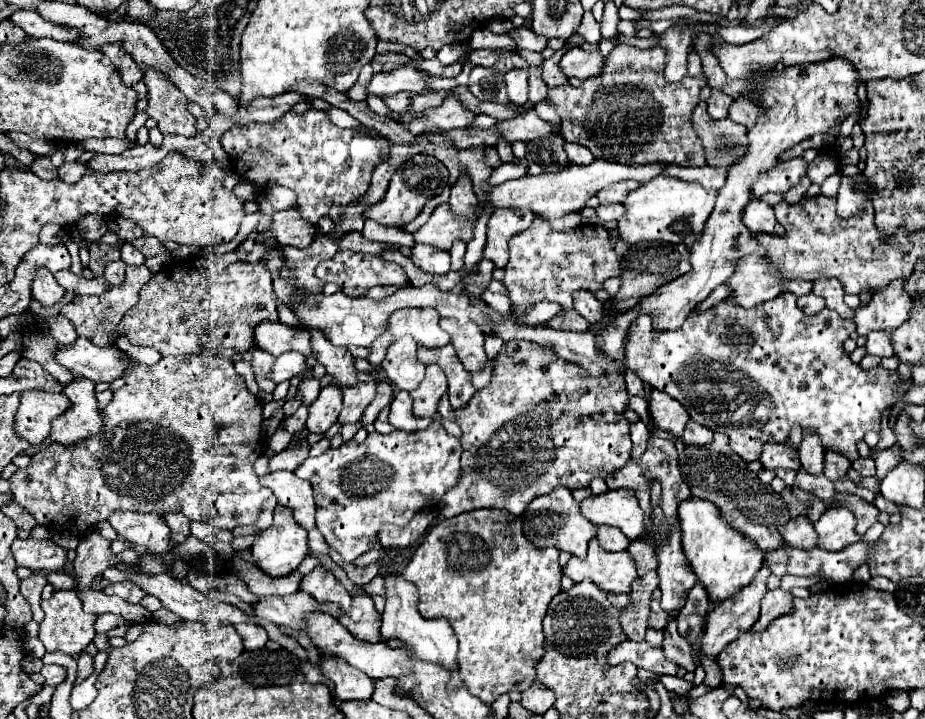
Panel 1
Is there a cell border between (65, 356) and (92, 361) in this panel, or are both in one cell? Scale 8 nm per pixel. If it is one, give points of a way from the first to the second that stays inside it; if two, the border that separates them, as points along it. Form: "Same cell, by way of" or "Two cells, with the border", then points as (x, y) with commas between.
Same cell, by way of (80, 356)

